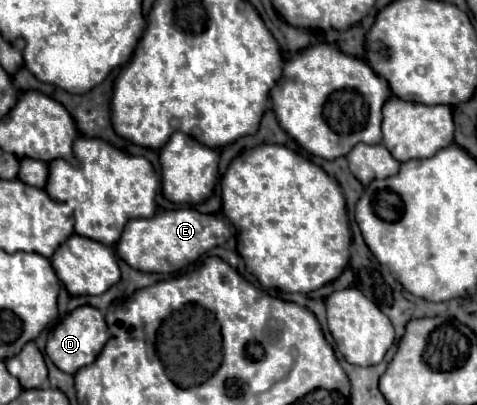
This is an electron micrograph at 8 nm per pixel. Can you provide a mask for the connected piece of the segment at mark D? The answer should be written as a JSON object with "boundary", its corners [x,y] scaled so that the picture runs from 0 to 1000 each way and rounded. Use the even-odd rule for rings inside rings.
{"boundary":[[[164,756],[130,795],[122,795],[117,810],[105,815],[96,874],[130,919],[155,923],[159,914],[189,899],[210,874],[222,840],[226,840],[226,815],[222,815],[222,795],[218,795],[214,770],[197,756]]]}

